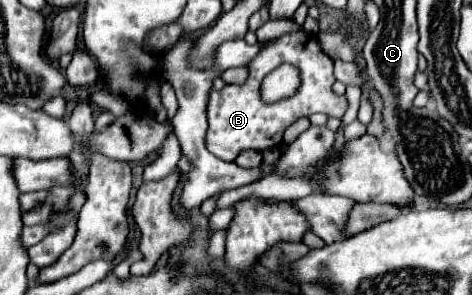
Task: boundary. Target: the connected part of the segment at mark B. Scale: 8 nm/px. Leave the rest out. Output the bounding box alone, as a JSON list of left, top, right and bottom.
[205,29,347,161]

